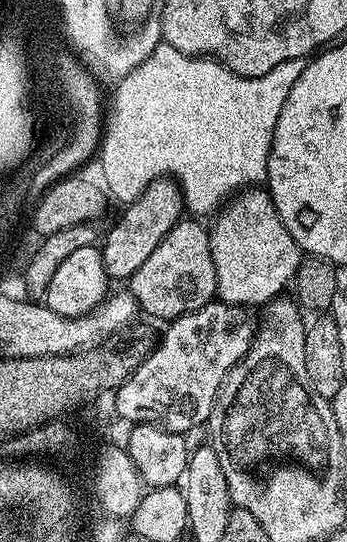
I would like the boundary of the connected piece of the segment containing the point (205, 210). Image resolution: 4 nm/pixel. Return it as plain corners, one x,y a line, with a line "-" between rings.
163,42
148,54
148,58
144,58
144,66
143,81
134,82
134,97
132,92
119,121
112,123
111,137
105,133
101,137
102,176
106,179
104,188
113,199
115,196
122,200
123,205
131,204
152,182
173,178
182,190
185,211
195,217
206,218
206,215
217,213
231,196
243,188
258,186
265,181
276,118
280,118
280,110
284,110
284,102
288,102
288,94
292,86
296,86
296,78
300,78
307,66
305,59
280,62
280,66
272,66
272,70
263,76
237,76
217,60
185,56

